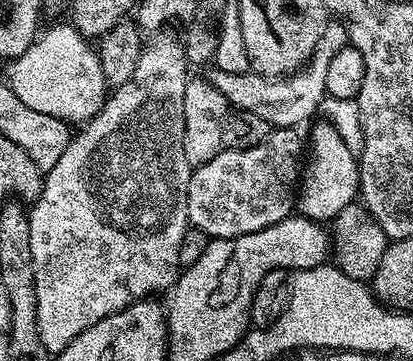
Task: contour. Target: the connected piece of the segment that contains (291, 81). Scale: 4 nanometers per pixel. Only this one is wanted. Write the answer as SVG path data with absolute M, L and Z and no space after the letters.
M339 22L327 23L325 34L321 34L311 59L298 72L292 72L289 76L268 78L250 70L241 74L225 74L225 70L212 67L211 73L206 73L205 78L214 88L221 90L221 94L225 94L228 105L232 109L249 110L249 114L257 114L260 118L265 118L265 122L269 122L272 129L295 128L303 123L306 125L312 119L310 116L320 111L320 104L327 96L325 70L328 62L333 58L333 54L340 52L349 42L346 27L342 23L335 23Z

